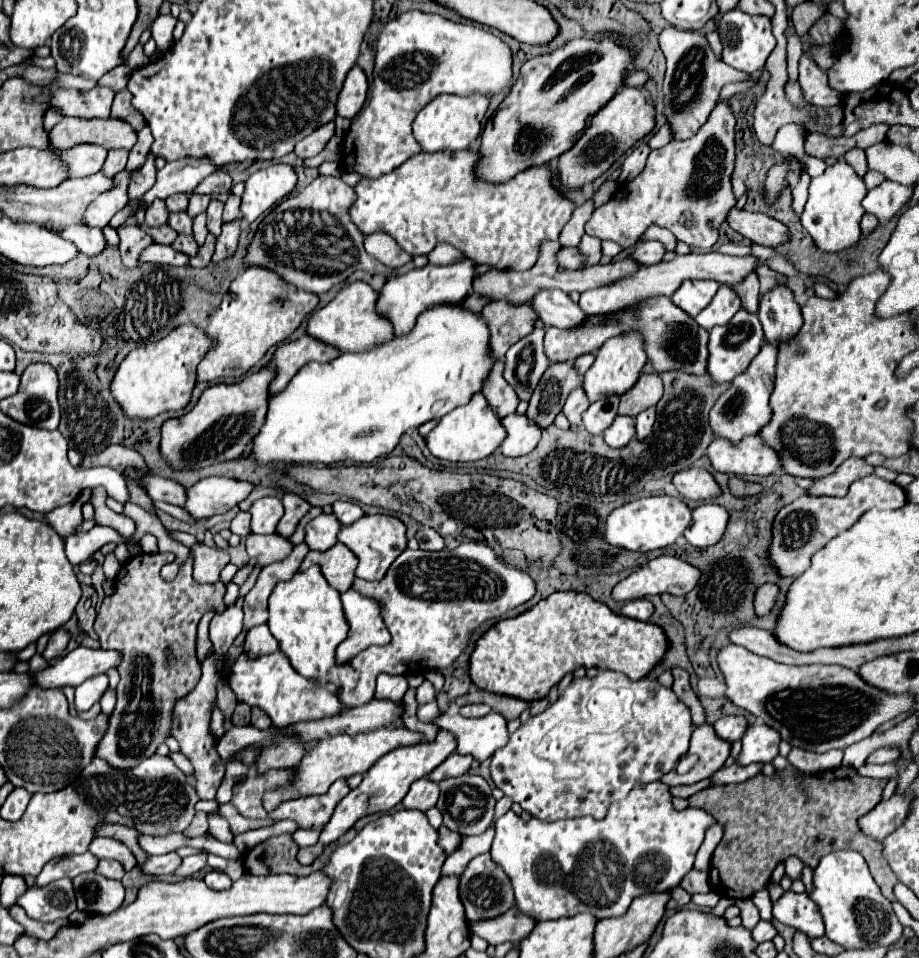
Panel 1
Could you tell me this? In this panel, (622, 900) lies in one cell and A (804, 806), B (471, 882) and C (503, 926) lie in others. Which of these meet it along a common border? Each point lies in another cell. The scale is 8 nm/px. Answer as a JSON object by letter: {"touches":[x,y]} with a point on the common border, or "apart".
{"A":{"touches":[706,811]},"B":{"touches":[505,874]},"C":{"touches":[524,914]}}

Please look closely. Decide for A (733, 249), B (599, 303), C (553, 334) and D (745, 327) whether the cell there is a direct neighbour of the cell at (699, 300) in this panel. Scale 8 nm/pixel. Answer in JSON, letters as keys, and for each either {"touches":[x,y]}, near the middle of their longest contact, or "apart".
{"A":"apart","B":{"touches":[695,278]},"C":{"touches":[681,308]},"D":"apart"}

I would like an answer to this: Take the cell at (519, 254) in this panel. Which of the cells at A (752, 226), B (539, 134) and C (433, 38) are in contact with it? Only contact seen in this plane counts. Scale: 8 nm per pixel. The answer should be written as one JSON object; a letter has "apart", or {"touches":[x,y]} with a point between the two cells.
{"A":"apart","B":{"touches":[505,181]},"C":{"touches":[394,168]}}

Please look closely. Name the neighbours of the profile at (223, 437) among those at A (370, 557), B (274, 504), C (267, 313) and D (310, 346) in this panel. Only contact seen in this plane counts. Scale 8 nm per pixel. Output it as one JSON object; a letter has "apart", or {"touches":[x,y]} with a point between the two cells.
{"A":"apart","B":"apart","C":{"touches":[228,380]},"D":{"touches":[272,379]}}

